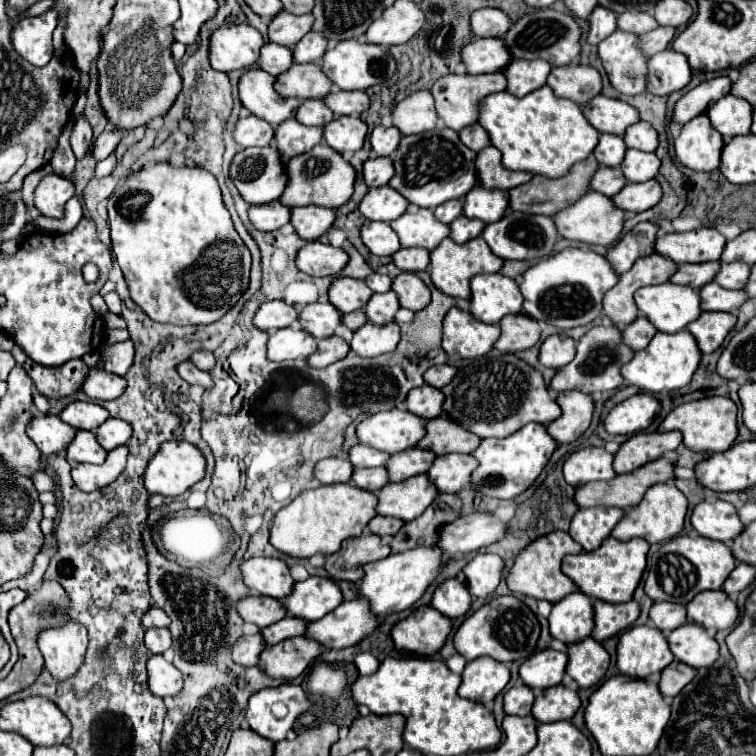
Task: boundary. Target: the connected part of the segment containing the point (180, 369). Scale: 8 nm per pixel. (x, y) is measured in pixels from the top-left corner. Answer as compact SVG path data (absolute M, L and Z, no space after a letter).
M181 361L177 365L177 373L191 385L201 385L201 387L211 387L211 377L209 373L197 369L191 361Z

